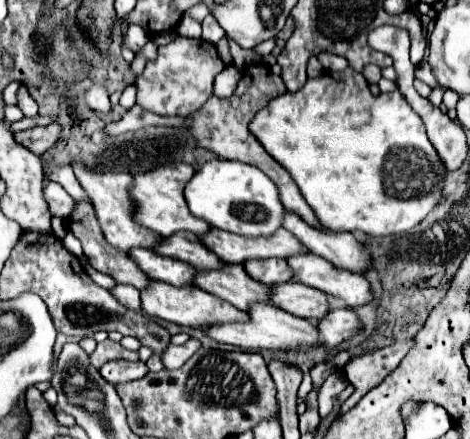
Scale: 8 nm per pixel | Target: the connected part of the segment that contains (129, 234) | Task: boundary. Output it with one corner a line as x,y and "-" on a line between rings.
74,163
74,173
80,181
80,185
84,187
84,191
90,195
92,203
94,203
94,211
98,215
98,221
102,225
102,231
108,239
108,243
112,247
116,247
118,251
130,253
130,249
142,247
142,249
154,249
164,237
156,235
156,231
150,231
146,227
142,227
140,223
134,221
134,199
130,197
130,189
134,185
134,179
130,173
94,173
90,169
84,169
80,163

